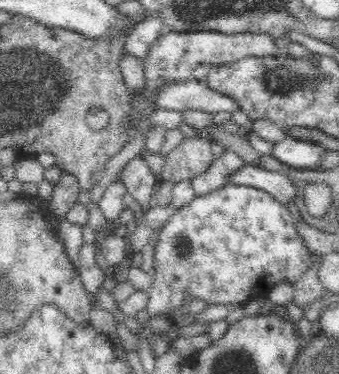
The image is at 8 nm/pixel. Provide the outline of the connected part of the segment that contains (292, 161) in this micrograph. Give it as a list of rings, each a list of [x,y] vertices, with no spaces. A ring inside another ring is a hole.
[[[285,136],[285,140],[274,144],[270,156],[285,166],[307,170],[319,168],[323,150],[313,142]]]

